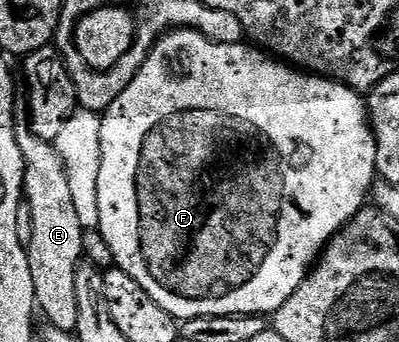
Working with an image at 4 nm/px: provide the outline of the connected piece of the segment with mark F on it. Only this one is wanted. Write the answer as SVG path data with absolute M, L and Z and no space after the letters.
M172 29L160 37L147 53L137 76L102 115L101 168L97 179L98 232L112 248L115 266L129 272L129 276L133 276L133 280L137 280L137 284L141 284L141 288L176 320L230 314L274 315L281 304L297 292L332 236L364 209L366 202L363 201L366 198L368 201L377 181L375 134L360 91L262 56L267 57L247 44L230 46L209 40L197 30Z

